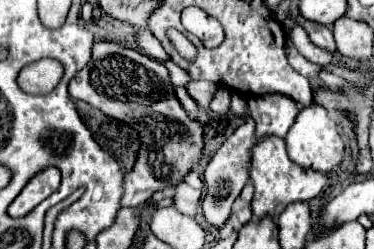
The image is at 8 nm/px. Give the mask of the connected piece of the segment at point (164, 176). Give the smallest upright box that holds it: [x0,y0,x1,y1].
[68,42,204,208]

